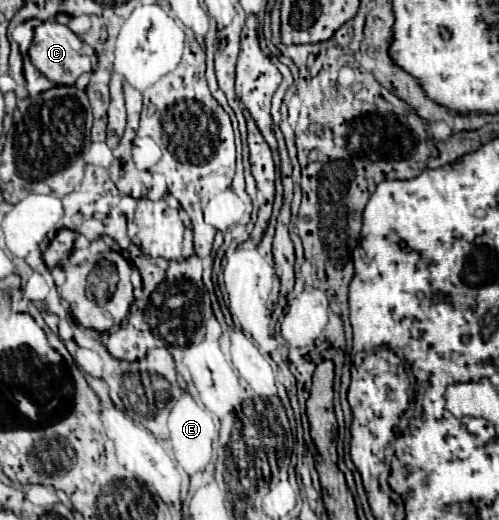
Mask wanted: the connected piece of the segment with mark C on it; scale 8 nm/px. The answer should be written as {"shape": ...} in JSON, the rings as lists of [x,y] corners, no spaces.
{"shape":[[[43,21],[41,25],[35,27],[35,37],[29,47],[29,57],[31,63],[53,83],[61,85],[73,85],[79,75],[91,71],[91,61],[89,55],[83,51],[83,41],[67,27],[57,21]]]}

